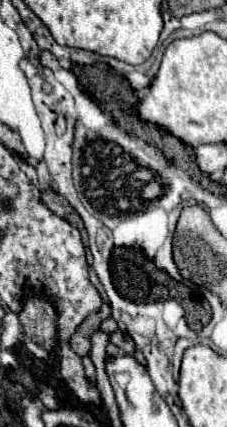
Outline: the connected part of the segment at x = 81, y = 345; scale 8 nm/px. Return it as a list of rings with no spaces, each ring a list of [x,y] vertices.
[[[105,300],[103,308],[97,312],[97,314],[91,314],[79,328],[77,332],[71,336],[71,348],[79,354],[79,356],[87,356],[89,350],[91,350],[91,334],[95,330],[99,330],[101,322],[107,320],[111,316],[111,308],[109,308],[109,302]]]

